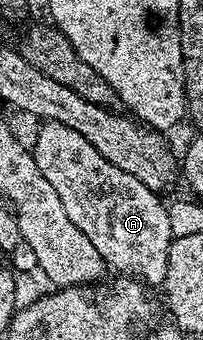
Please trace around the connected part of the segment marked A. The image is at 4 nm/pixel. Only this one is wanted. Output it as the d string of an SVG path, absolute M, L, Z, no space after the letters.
M44 121L40 126L42 127L31 151L42 176L56 189L69 220L89 237L110 269L113 267L119 270L118 273L139 279L149 286L150 284L155 287L162 285L167 275L168 248L171 247L173 236L167 206L161 204L160 195L142 184L141 180L132 173L111 164L89 140L85 139L85 136L81 136L73 128L68 128L57 121Z

